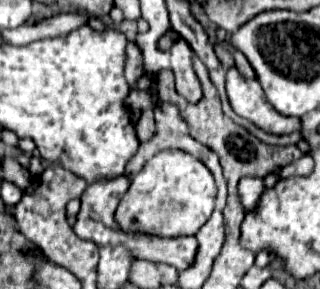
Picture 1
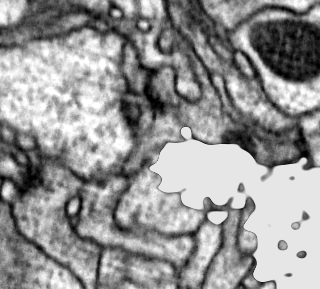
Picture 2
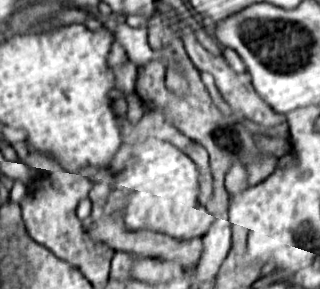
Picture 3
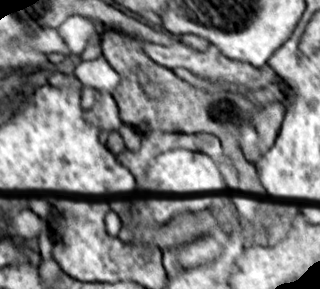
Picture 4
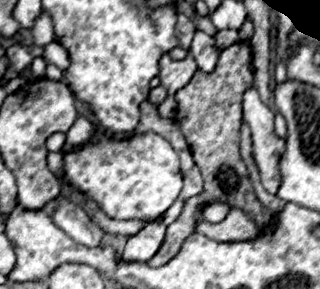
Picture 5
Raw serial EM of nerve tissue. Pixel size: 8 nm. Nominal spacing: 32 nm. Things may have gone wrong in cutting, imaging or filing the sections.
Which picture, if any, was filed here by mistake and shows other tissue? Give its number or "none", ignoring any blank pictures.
none

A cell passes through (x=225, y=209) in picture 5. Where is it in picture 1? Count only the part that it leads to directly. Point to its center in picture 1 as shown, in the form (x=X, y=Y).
(x=250, y=188)

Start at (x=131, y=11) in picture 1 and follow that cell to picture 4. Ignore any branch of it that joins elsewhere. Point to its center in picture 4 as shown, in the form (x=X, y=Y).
(x=47, y=41)

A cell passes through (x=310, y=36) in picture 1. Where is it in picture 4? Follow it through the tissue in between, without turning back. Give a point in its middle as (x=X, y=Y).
(x=250, y=6)

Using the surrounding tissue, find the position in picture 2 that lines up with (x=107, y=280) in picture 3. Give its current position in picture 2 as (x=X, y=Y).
(x=96, y=277)

